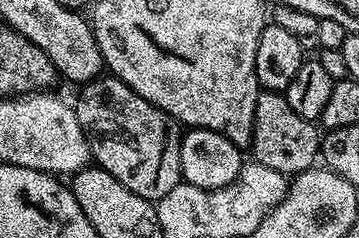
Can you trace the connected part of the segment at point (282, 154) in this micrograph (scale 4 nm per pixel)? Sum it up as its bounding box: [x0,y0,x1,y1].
[250,90,321,178]

